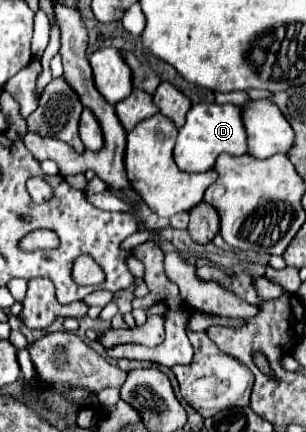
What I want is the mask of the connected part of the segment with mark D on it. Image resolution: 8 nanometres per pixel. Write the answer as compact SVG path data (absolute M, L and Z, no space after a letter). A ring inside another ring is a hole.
M192 104L186 116L186 124L178 132L174 160L184 172L206 172L214 168L216 158L228 152L232 156L242 156L248 152L248 134L244 128L242 108L234 104Z

